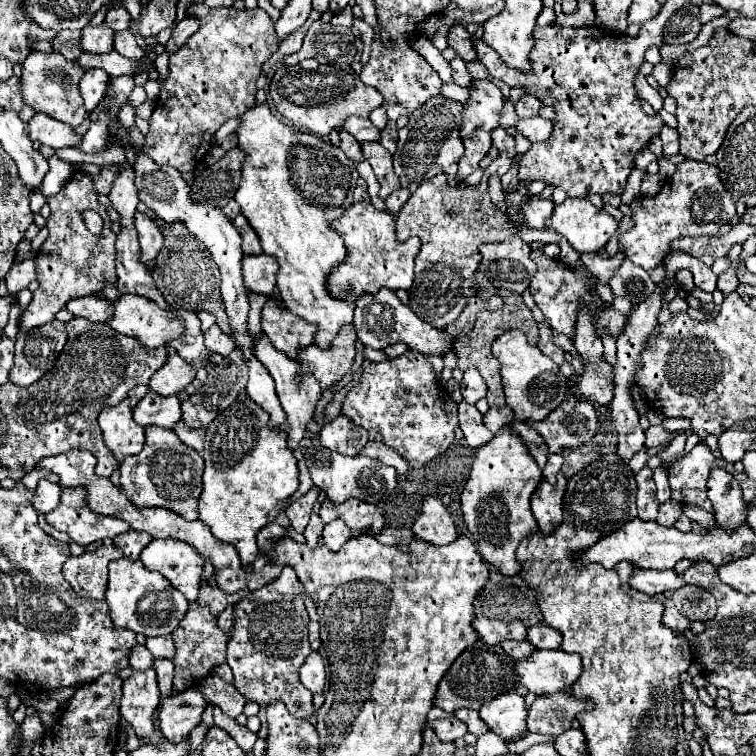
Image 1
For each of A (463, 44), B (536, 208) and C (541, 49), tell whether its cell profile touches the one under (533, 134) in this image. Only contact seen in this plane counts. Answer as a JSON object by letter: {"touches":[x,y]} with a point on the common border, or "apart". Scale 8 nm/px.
{"A":"apart","B":"apart","C":{"touches":[547,137]}}

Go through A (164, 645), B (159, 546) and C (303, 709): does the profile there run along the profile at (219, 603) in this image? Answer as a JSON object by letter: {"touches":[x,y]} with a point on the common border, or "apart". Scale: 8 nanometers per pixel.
{"A":"apart","B":{"touches":[198,592]},"C":{"touches":[242,598]}}

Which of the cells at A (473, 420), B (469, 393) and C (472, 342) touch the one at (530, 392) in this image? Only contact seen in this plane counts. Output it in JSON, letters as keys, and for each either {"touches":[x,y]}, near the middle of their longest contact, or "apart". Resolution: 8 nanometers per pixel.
{"A":"apart","B":"apart","C":{"touches":[498,360]}}

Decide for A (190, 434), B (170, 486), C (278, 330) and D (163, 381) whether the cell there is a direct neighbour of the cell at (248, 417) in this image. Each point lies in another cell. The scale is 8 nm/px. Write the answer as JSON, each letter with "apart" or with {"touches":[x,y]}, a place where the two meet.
{"A":{"touches":[203,440]},"B":{"touches":[201,484]},"C":"apart","D":"apart"}

